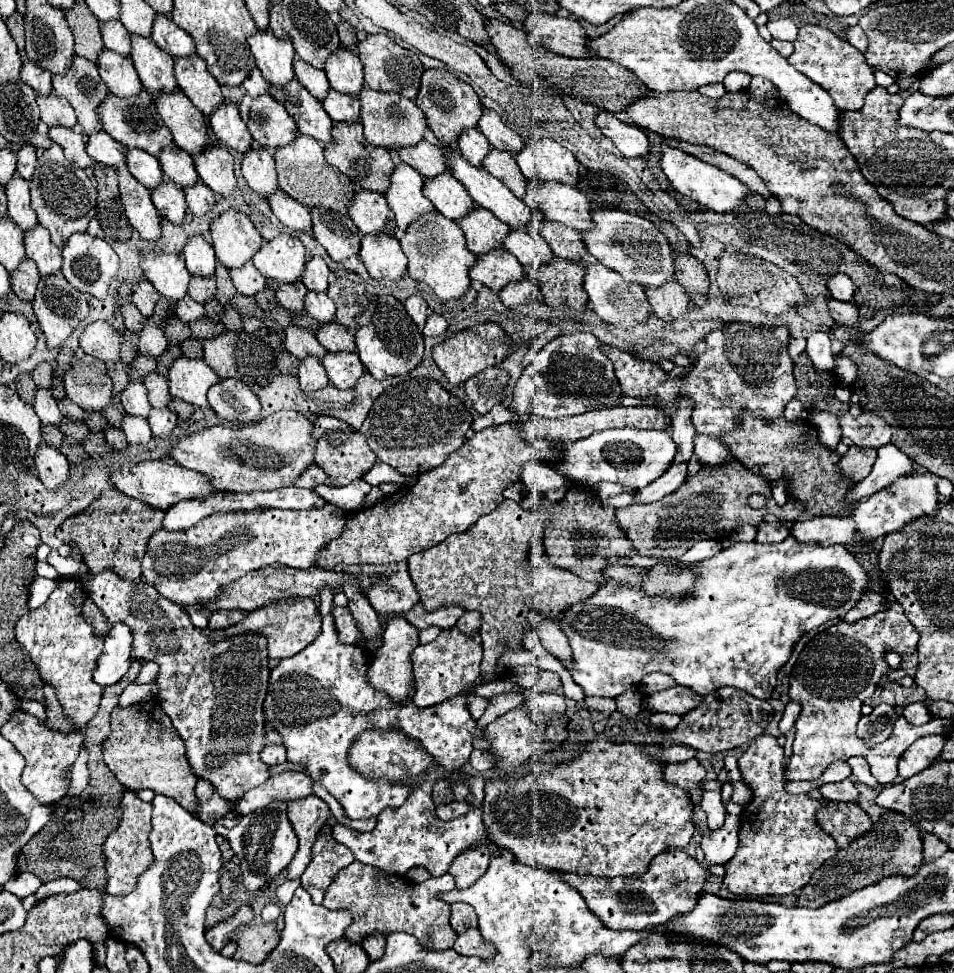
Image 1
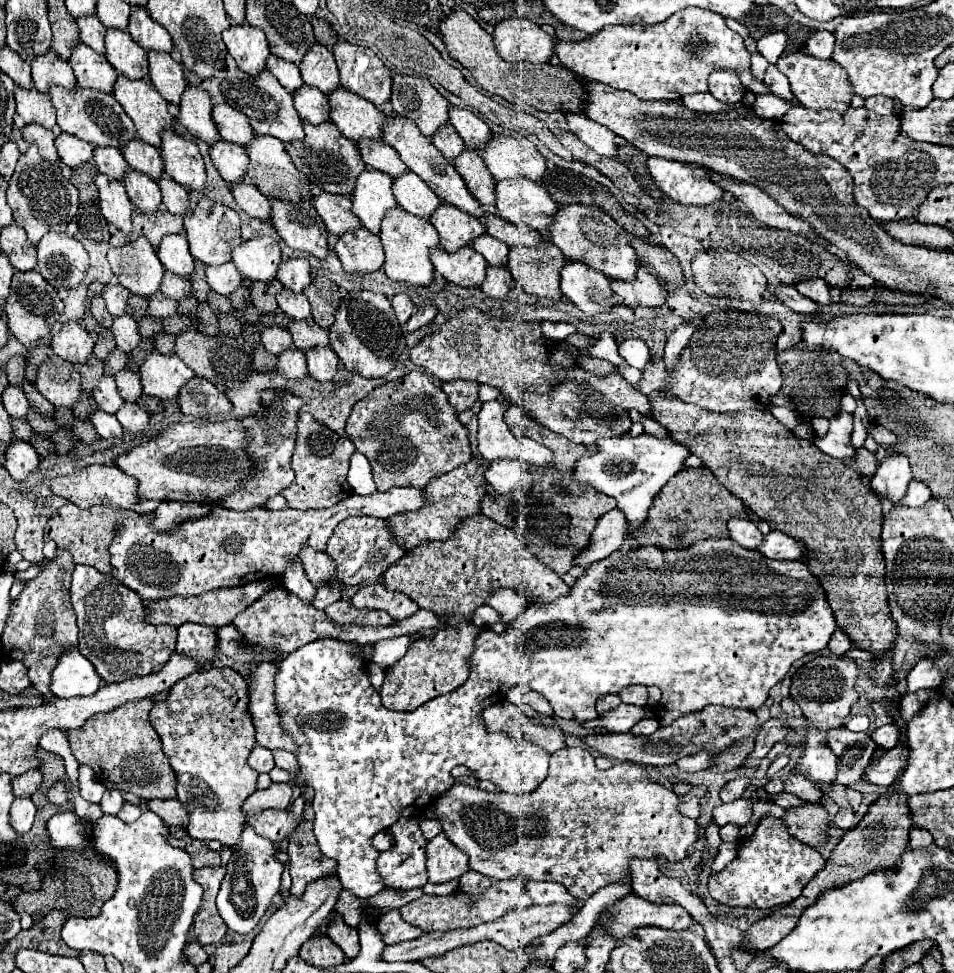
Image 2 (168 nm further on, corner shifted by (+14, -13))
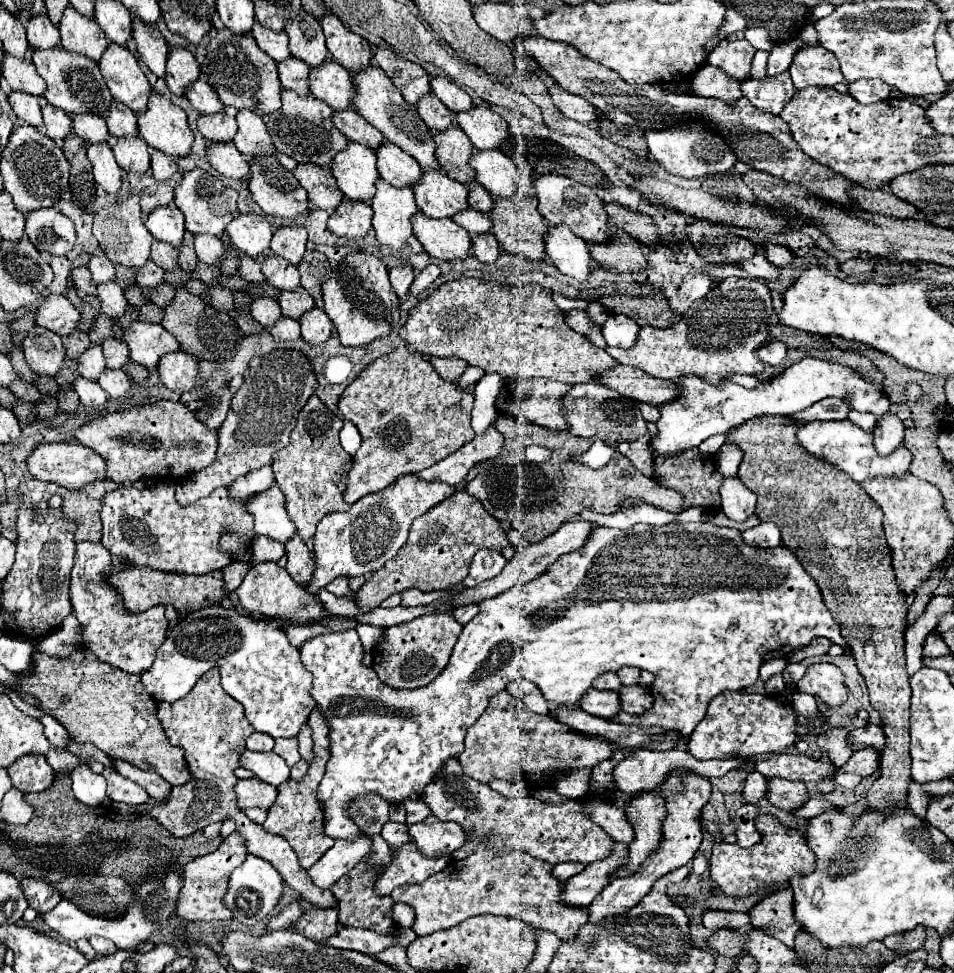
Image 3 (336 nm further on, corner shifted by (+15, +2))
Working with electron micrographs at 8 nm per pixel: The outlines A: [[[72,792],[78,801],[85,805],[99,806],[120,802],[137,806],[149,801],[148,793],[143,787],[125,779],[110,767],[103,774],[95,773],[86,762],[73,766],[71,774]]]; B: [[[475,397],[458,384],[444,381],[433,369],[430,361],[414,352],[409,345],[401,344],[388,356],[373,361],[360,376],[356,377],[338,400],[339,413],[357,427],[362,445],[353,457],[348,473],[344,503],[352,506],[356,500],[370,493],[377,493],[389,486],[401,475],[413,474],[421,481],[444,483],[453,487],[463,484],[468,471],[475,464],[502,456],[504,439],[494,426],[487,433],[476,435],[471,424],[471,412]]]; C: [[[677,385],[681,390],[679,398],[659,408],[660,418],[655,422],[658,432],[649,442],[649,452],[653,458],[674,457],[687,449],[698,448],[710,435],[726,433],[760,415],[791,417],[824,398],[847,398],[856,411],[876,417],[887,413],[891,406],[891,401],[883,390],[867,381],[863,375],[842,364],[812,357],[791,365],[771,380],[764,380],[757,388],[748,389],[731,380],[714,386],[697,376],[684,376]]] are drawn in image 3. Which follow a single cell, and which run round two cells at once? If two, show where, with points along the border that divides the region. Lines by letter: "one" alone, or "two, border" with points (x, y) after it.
A: two, border (103, 774), (106, 781), (106, 793), (111, 802)
B: two, border (475, 434), (467, 443), (460, 446), (454, 452), (413, 474)
C: one

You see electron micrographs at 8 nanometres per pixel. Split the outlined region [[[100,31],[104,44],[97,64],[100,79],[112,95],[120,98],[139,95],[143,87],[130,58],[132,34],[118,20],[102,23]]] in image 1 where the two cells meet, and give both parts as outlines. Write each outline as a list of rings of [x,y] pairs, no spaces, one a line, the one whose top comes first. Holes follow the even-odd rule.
[[[116,20],[110,23],[102,23],[100,31],[104,48],[115,51],[115,53],[123,55],[123,57],[130,56],[132,34],[125,29],[121,21]]]
[[[104,48],[99,54],[97,66],[100,79],[105,82],[110,94],[129,98],[143,91],[141,80],[130,56],[123,57],[115,51]]]

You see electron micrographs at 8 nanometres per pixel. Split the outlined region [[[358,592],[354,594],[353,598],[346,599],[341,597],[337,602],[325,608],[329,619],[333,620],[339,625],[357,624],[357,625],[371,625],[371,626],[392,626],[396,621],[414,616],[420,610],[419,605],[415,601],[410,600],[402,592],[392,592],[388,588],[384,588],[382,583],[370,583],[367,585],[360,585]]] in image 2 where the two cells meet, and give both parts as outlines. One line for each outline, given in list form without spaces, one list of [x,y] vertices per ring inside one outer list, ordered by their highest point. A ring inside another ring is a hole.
[[[382,583],[360,585],[358,592],[351,598],[353,607],[370,610],[382,610],[389,613],[396,621],[414,616],[420,610],[415,601],[410,600],[402,592],[392,592],[384,588]]]
[[[341,597],[337,602],[325,608],[329,619],[339,625],[357,624],[371,626],[392,626],[396,620],[389,613],[382,610],[370,610],[353,607],[351,599]]]

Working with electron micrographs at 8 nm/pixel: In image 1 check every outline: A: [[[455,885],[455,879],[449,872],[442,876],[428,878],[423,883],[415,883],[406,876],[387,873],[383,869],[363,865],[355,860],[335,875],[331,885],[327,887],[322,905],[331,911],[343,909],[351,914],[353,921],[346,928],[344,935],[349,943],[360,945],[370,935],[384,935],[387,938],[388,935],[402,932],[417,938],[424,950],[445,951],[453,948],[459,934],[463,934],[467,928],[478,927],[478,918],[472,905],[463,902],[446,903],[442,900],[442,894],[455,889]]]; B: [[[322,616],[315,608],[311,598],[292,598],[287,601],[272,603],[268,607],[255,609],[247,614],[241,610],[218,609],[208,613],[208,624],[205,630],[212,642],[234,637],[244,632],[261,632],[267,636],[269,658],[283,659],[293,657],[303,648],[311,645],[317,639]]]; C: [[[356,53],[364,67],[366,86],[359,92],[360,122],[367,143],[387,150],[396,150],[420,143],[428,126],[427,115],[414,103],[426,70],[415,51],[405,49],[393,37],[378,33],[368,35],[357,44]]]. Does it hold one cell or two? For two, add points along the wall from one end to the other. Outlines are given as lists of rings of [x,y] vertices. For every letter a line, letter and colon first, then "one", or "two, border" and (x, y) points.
A: two, border (450, 903), (449, 923), (457, 936)
B: two, border (245, 613), (239, 622), (229, 626), (224, 631), (216, 629), (205, 631)
C: two, border (366, 86), (368, 85), (375, 90), (384, 92), (392, 91), (413, 100)

